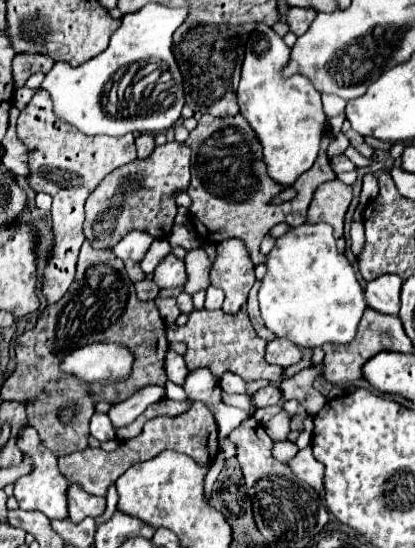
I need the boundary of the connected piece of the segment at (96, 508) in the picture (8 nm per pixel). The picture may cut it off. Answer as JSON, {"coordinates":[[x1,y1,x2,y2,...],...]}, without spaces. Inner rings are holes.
{"coordinates":[[70,485,66,497,68,497,68,519,74,523,82,521,84,517,98,517,106,507,104,497,90,495,82,491,82,487,78,485]]}

